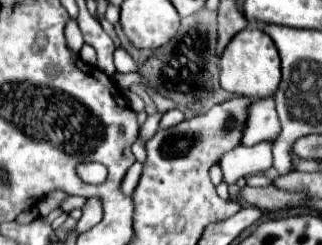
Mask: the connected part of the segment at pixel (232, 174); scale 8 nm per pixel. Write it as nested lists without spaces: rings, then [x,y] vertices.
[[[259,142],[251,148],[237,146],[229,154],[223,154],[219,160],[219,166],[223,170],[225,182],[233,184],[239,180],[239,176],[251,176],[271,168],[273,166],[271,148],[273,148],[273,142]]]

